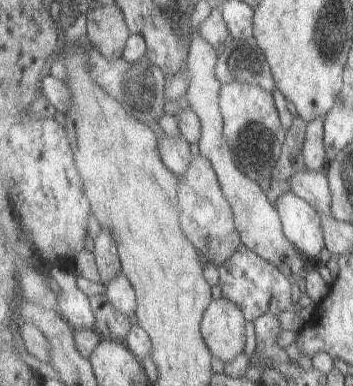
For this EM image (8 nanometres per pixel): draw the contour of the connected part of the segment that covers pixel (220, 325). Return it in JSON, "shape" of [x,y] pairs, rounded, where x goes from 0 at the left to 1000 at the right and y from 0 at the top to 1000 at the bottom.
{"shape":[[[632,767],[589,801],[575,863],[606,922],[637,938],[669,935],[703,894],[703,821],[686,790]]]}

